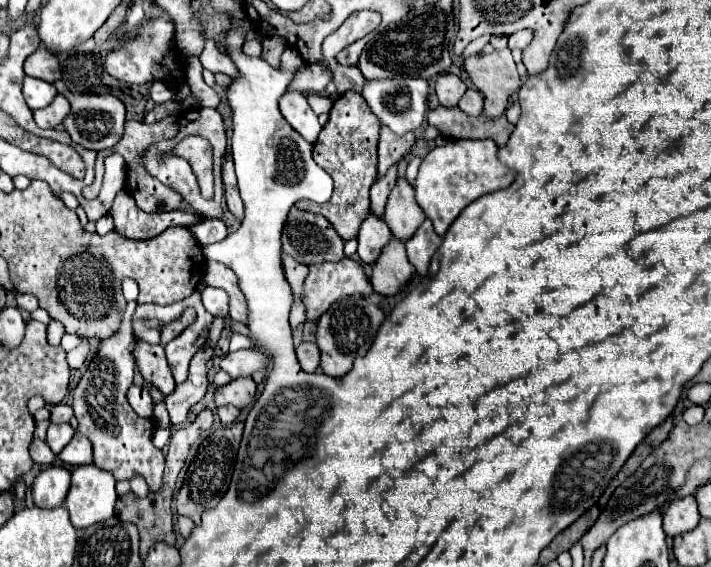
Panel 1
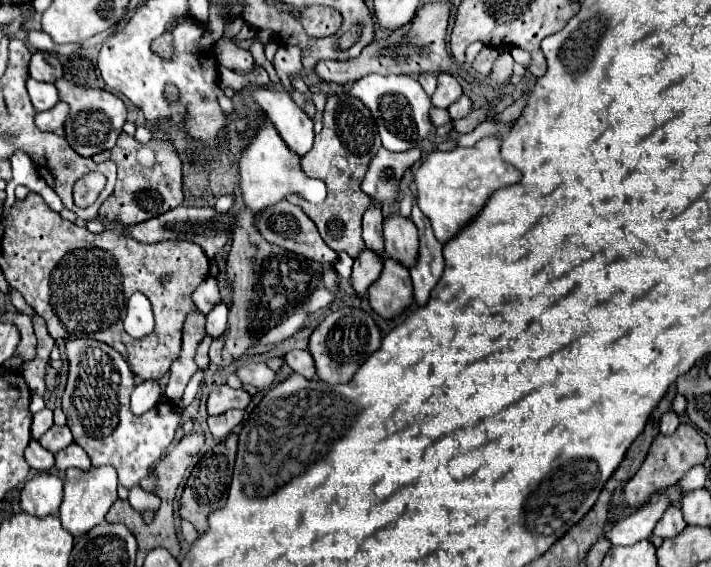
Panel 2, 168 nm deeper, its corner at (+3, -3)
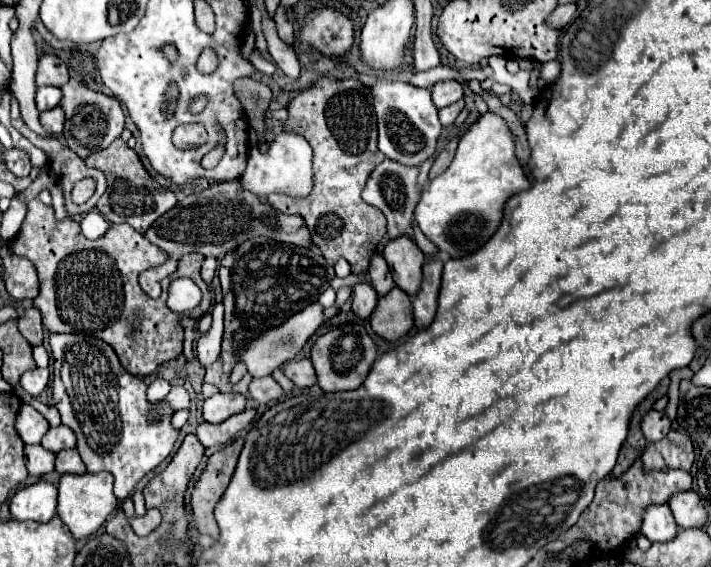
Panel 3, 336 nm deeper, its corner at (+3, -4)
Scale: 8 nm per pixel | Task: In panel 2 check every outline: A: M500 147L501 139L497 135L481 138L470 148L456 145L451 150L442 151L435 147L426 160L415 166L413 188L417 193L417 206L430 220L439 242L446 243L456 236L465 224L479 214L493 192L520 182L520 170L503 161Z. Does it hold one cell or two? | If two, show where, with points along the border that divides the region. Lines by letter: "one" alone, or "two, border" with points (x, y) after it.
A: one

